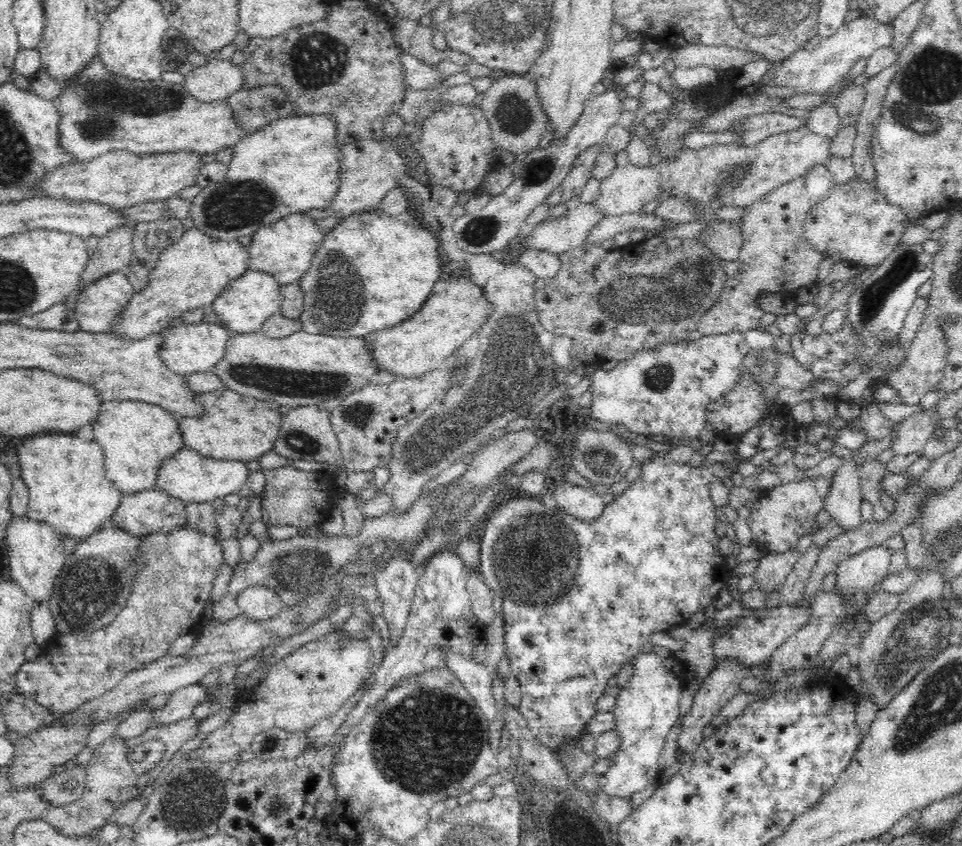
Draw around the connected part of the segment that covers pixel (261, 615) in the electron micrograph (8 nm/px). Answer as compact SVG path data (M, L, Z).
M253 585L236 597L242 616L254 621L269 620L284 610L281 597L272 589Z

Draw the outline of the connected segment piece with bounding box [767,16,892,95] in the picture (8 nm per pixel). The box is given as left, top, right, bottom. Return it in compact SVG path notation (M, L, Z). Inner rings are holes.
M860 16L842 25L832 36L821 38L816 34L788 58L771 61L771 68L767 71L769 83L796 89L800 94L822 95L843 81L843 77L858 60L872 56L878 48L890 47L890 42L892 42L892 24L882 24L876 19Z

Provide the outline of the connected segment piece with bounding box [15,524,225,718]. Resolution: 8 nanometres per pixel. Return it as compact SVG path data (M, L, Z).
M184 524L168 534L158 530L154 534L140 536L138 550L141 558L137 561L137 580L133 581L132 595L119 616L116 616L108 627L89 634L58 634L36 660L24 662L16 672L18 695L32 698L59 718L112 691L131 670L142 668L145 664L166 655L178 636L191 632L203 619L206 602L212 595L212 582L216 578L216 572L225 564L224 552L215 538Z

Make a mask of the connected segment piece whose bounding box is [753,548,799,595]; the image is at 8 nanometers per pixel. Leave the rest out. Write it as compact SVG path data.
M796 548L782 555L762 554L756 572L753 574L756 577L756 586L766 593L766 595L781 591L781 587L786 583L788 574L794 568L794 564L798 562L799 554Z

